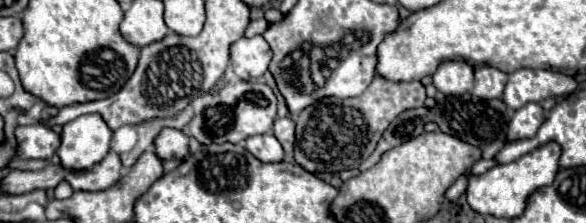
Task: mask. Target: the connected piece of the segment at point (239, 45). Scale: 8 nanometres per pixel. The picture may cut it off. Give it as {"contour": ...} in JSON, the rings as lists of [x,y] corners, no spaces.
{"contour":[[[241,37],[231,47],[231,67],[239,79],[257,79],[261,77],[271,61],[271,49],[267,41],[257,37]]]}

